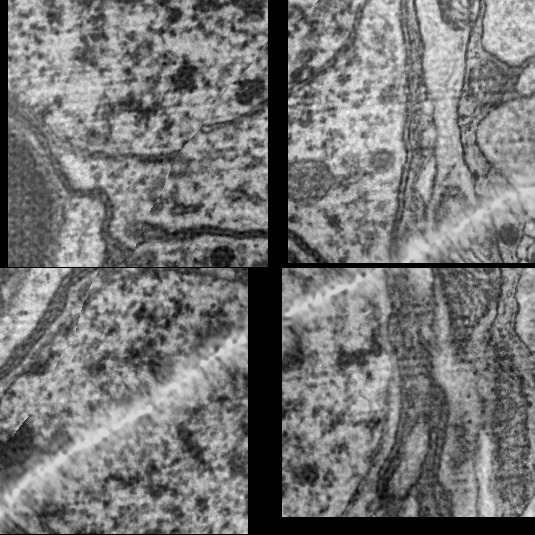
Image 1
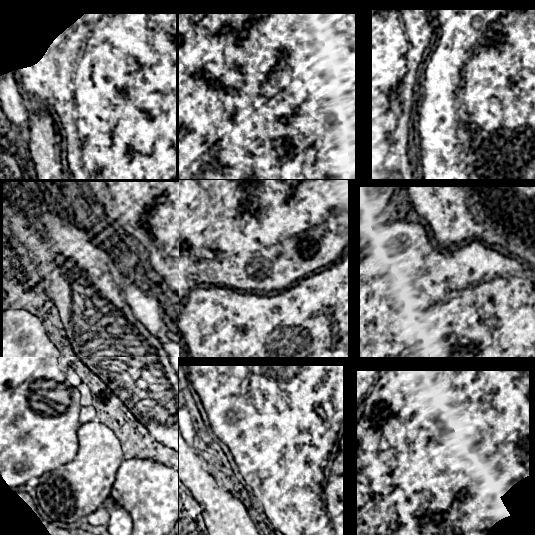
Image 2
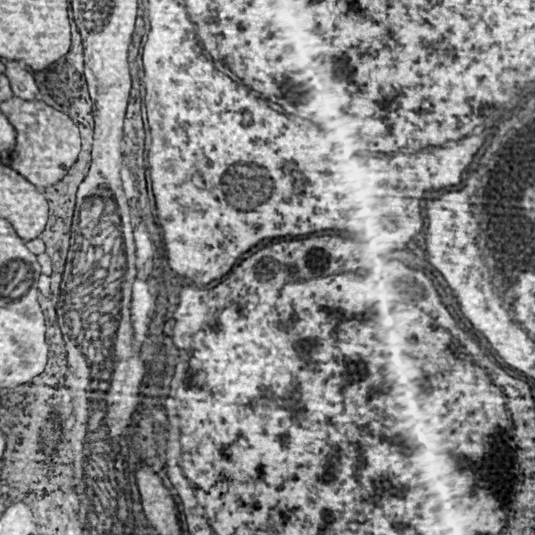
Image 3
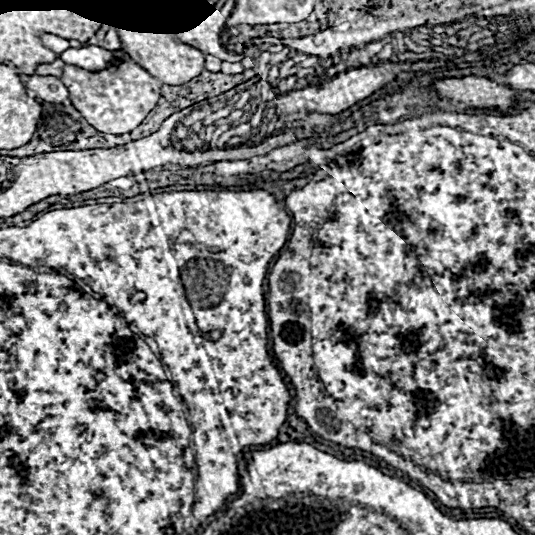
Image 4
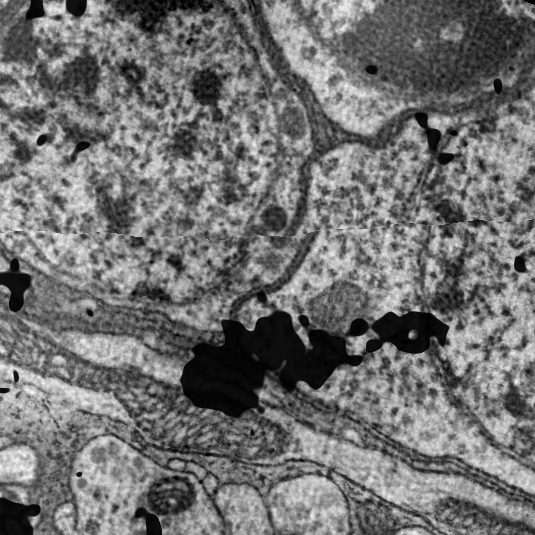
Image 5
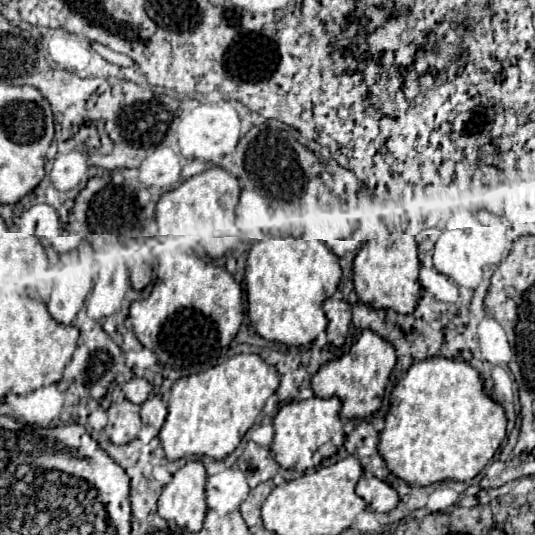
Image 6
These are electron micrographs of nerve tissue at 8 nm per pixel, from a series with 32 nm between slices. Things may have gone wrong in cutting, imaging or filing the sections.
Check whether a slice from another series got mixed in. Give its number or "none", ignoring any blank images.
6

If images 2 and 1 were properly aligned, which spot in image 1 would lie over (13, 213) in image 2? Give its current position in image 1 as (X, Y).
(477, 430)

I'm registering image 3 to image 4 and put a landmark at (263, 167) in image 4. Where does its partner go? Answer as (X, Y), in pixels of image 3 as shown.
(148, 271)

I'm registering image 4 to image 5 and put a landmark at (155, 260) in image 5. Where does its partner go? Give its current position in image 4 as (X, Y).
(362, 190)

